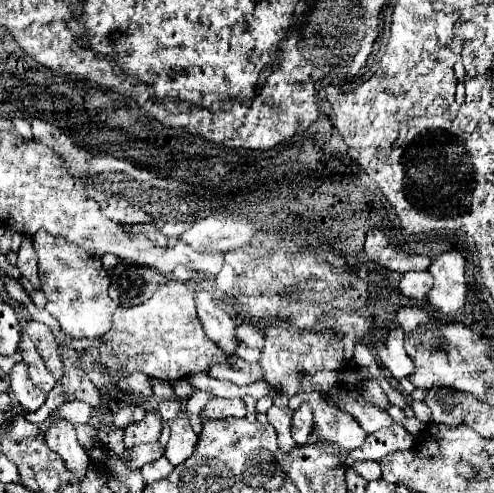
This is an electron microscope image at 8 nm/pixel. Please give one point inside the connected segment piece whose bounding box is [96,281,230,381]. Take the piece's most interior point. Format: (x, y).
(170, 345)

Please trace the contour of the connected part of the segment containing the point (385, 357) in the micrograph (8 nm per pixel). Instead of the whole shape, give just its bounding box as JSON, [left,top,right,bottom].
[376,329,414,377]

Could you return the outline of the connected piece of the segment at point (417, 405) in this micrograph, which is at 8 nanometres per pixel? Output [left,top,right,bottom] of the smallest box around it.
[410,401,430,423]

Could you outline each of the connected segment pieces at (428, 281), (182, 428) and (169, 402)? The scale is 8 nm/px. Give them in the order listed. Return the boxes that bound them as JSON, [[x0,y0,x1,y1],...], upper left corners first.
[[400,271,432,301],[164,417,196,465],[158,399,180,421]]

